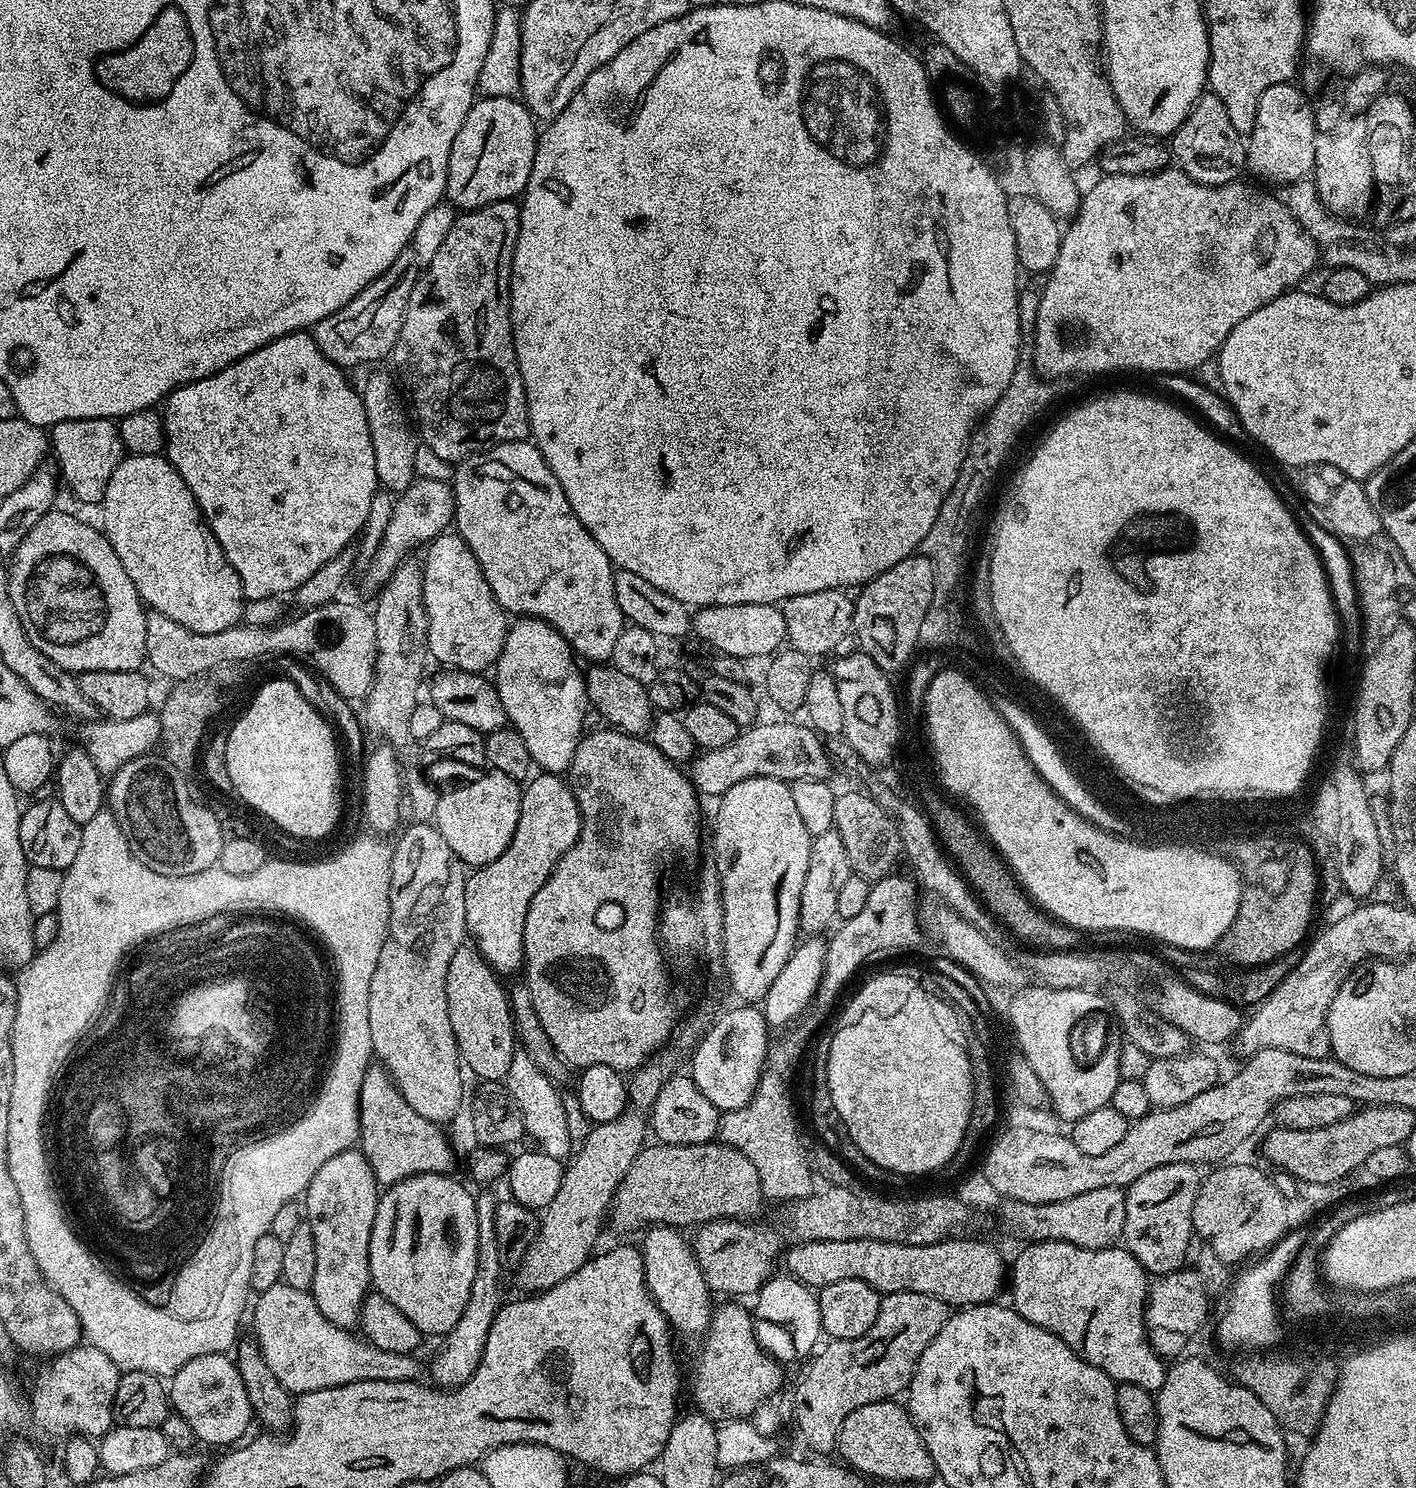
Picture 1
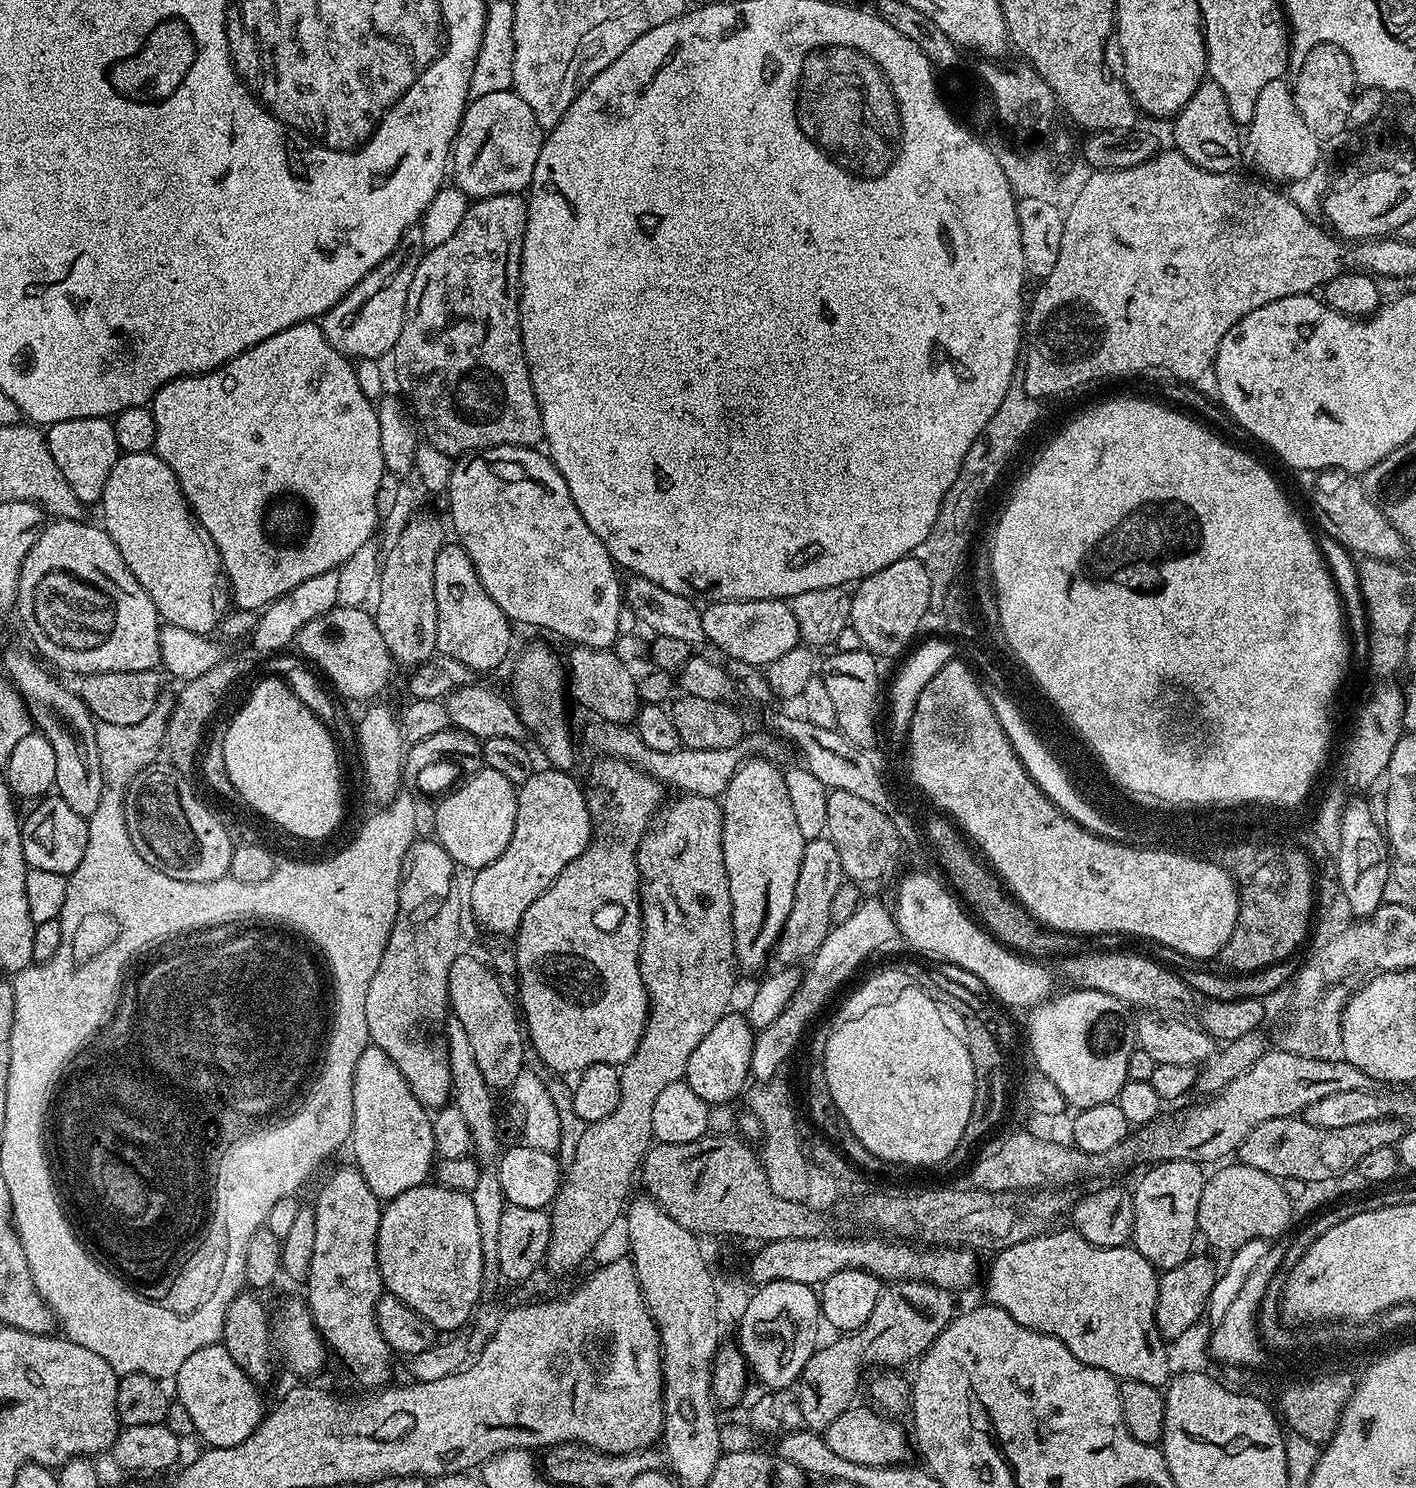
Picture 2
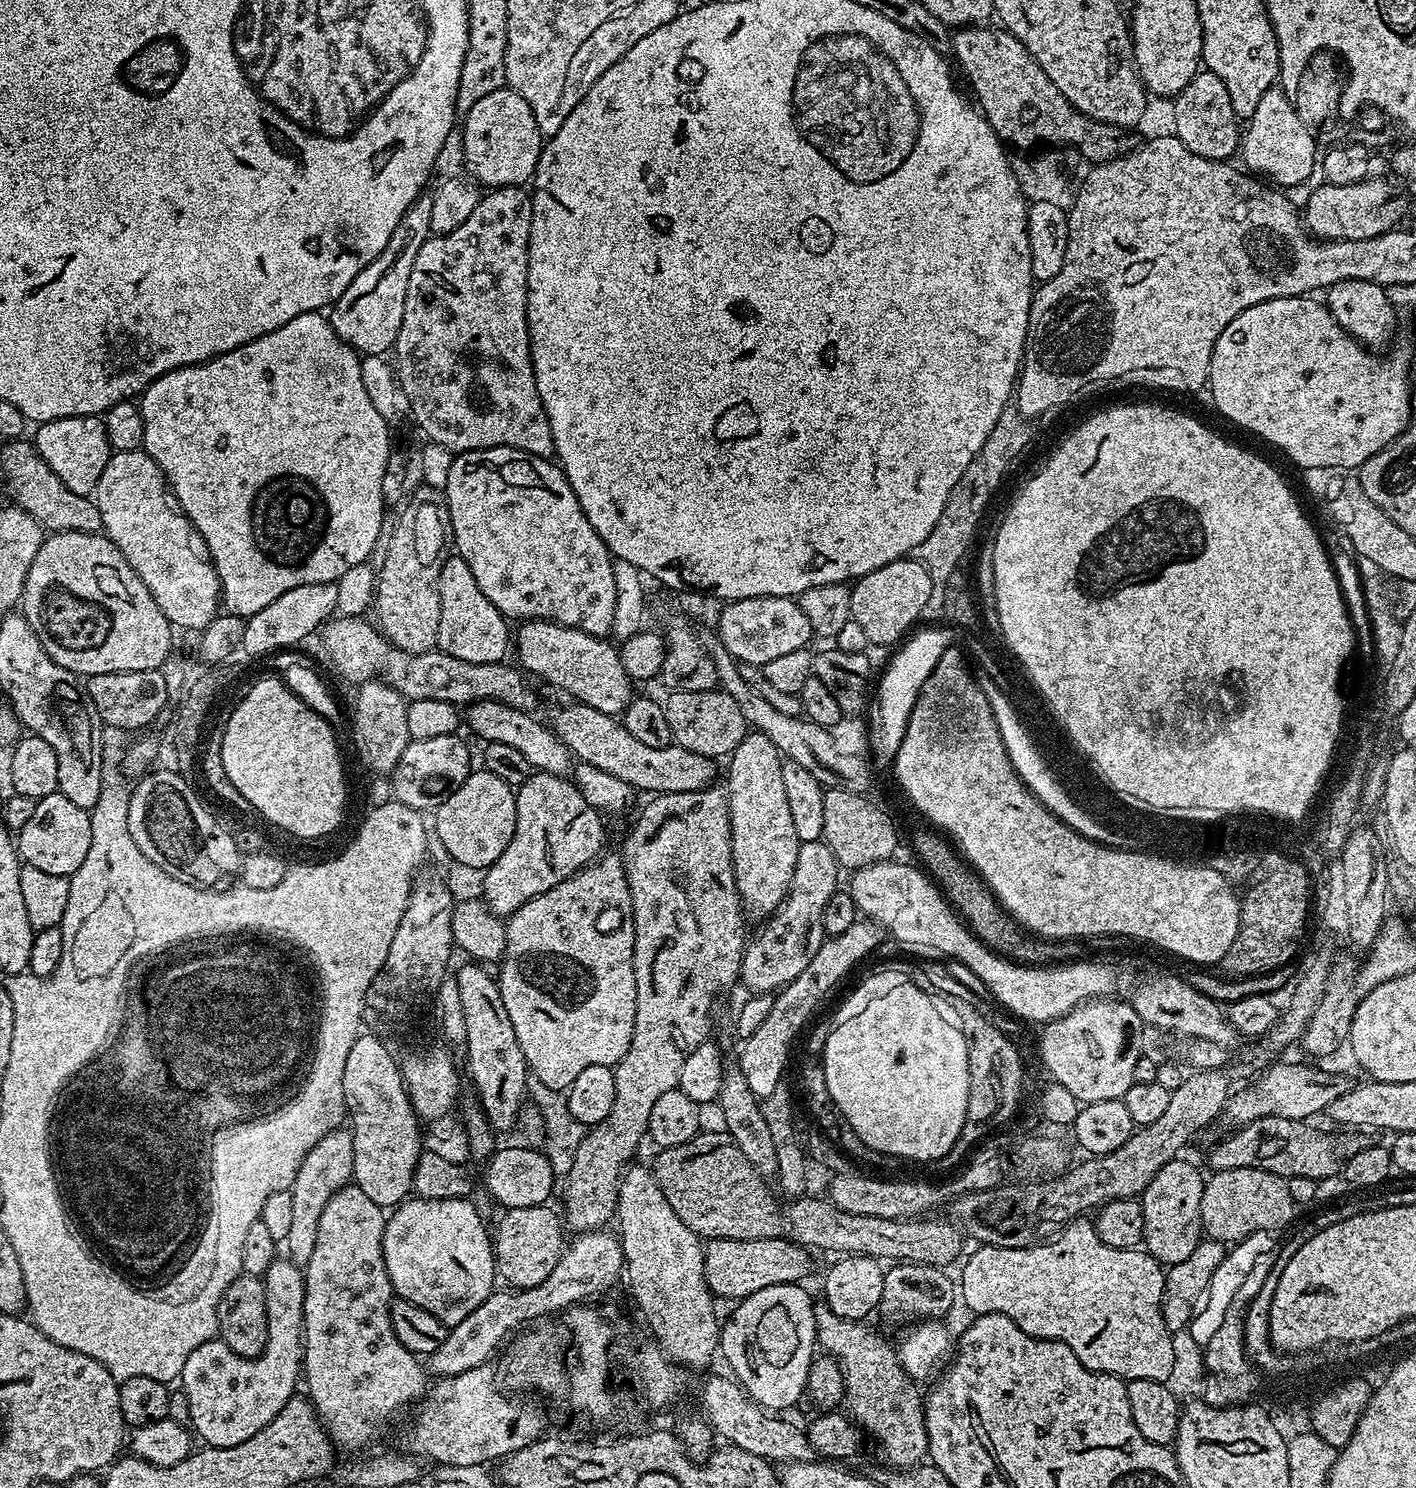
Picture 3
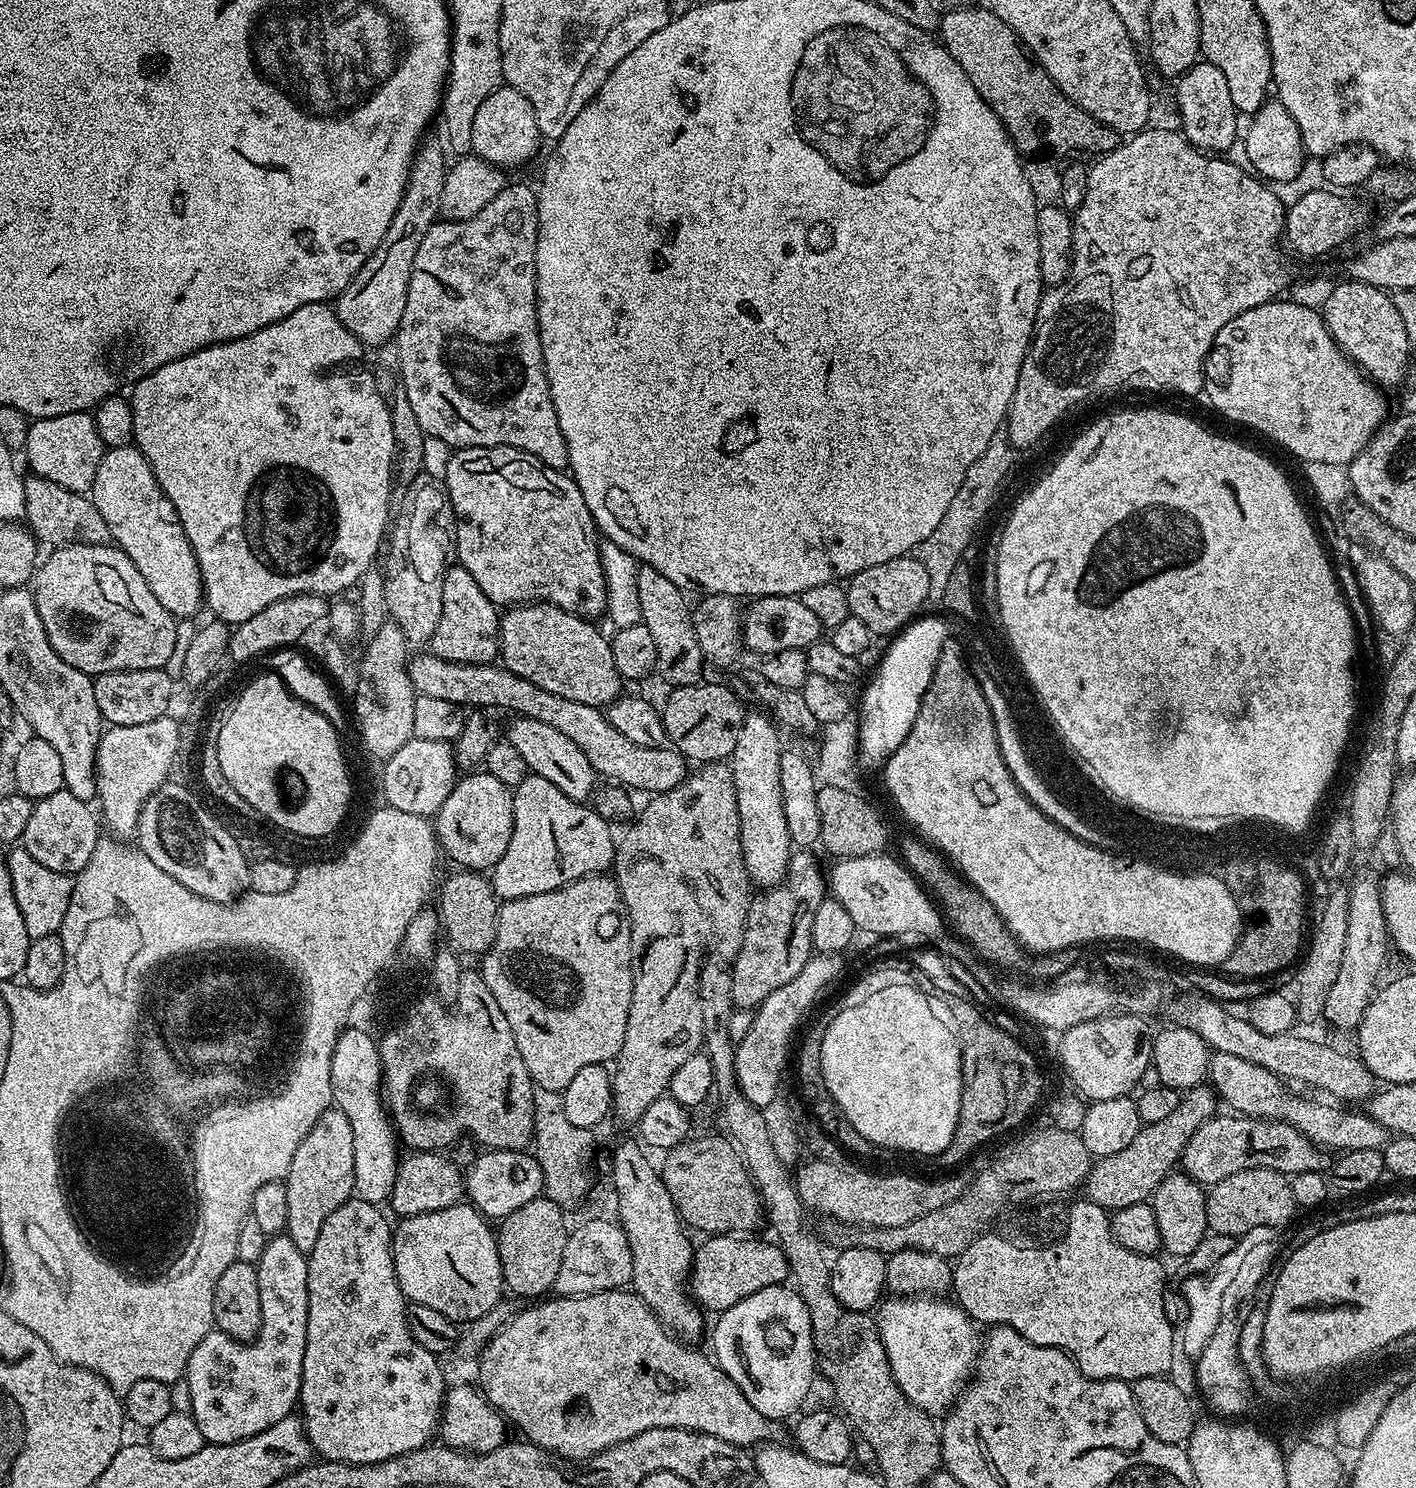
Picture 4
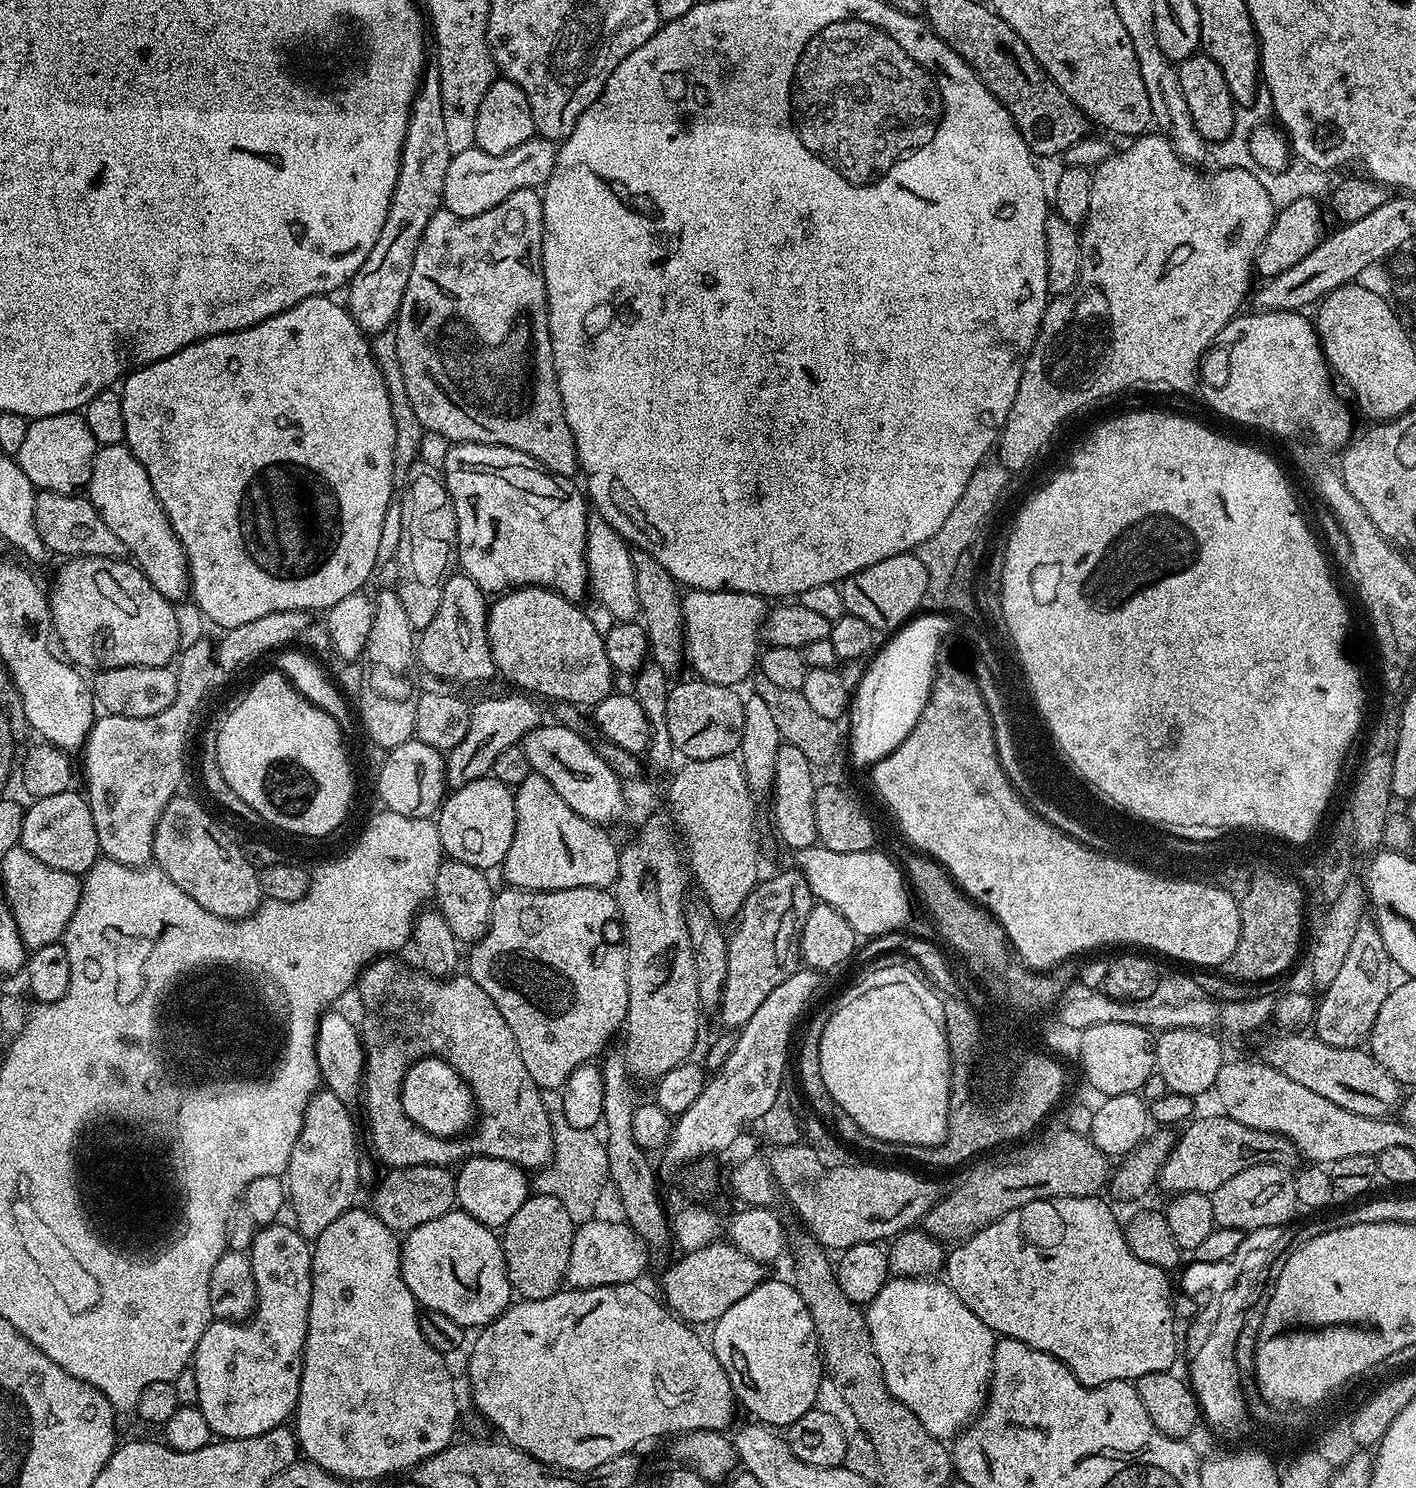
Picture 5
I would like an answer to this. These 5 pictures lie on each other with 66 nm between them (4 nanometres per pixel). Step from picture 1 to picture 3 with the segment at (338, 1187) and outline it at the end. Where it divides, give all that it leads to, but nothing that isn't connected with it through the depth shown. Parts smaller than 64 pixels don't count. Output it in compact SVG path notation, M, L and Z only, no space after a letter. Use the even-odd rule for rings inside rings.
M348 1183L345 1188L338 1190L326 1202L326 1210L322 1210L322 1218L318 1218L318 1239L314 1241L314 1254L310 1262L303 1265L304 1274L304 1358L302 1361L302 1380L308 1383L306 1395L311 1400L316 1417L328 1431L328 1436L332 1439L333 1445L337 1449L343 1448L364 1448L367 1444L372 1444L388 1428L388 1423L403 1410L404 1407L415 1405L427 1393L430 1387L430 1376L422 1363L421 1357L414 1355L402 1342L398 1342L398 1334L394 1334L392 1329L392 1302L394 1293L390 1274L386 1274L386 1262L382 1254L382 1238L384 1237L384 1221L386 1212L381 1205L376 1204L362 1190L356 1187L355 1183Z

